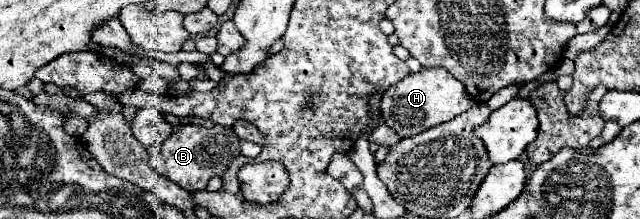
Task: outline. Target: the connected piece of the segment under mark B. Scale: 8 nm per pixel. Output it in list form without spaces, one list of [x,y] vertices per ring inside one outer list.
[[[182,125],[180,131],[174,131],[162,145],[154,145],[148,149],[152,167],[180,185],[184,191],[194,193],[206,189],[212,177],[224,177],[232,159],[240,155],[240,139],[234,131],[220,129],[194,129]]]

